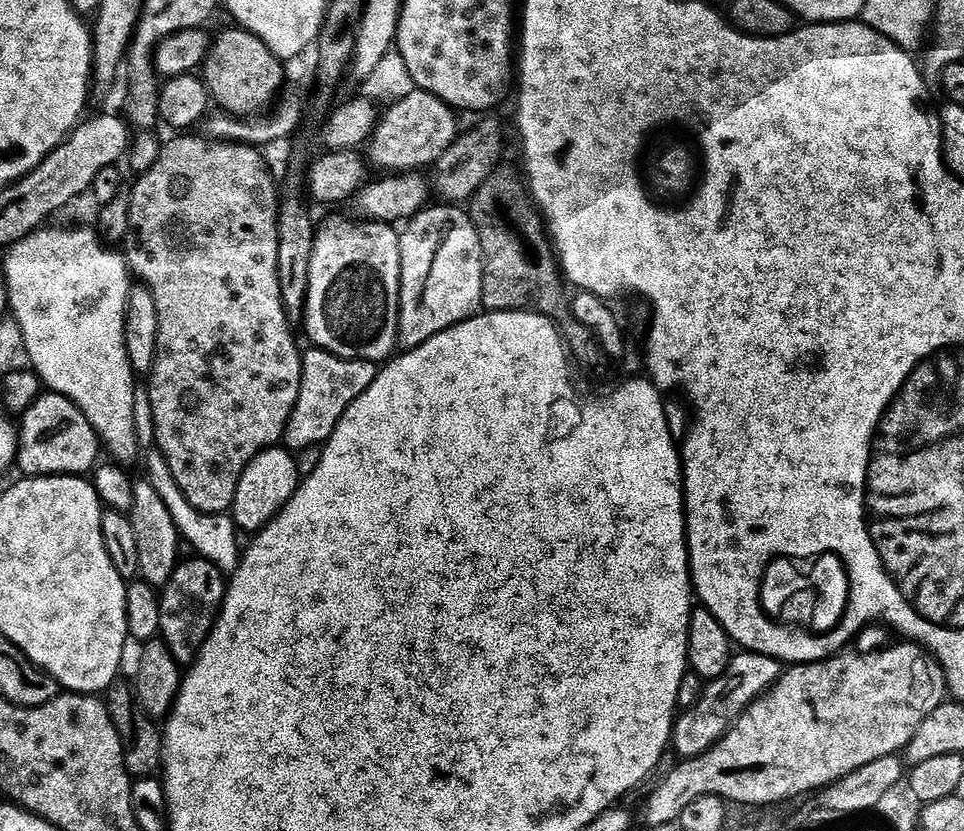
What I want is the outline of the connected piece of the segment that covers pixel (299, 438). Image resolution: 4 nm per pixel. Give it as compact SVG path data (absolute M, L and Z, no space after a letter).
M315 346L310 350L302 356L302 382L298 390L298 402L284 431L283 443L296 454L301 454L307 448L319 449L328 443L348 407L370 387L378 371L377 365L371 360L347 360Z

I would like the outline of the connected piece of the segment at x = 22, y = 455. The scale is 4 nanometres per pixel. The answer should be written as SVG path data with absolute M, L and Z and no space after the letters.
M45 391L19 417L15 467L21 468L25 477L84 476L97 467L101 459L100 452L102 456L100 436L94 430L94 426L90 426L90 418L86 418L86 414L82 414L82 410L78 410L78 406L74 406L74 402L62 394Z

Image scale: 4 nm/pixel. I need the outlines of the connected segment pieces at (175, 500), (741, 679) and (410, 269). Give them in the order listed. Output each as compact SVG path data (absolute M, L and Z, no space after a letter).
M152 446L144 456L144 468L146 479L158 490L158 495L162 497L162 503L166 505L166 510L170 510L170 518L174 518L174 526L178 526L180 539L185 545L193 548L195 555L199 559L210 562L218 566L218 570L225 574L231 574L236 571L240 565L242 555L241 533L238 531L236 523L231 515L219 512L218 514L206 514L199 512L190 502L186 502L186 494L178 490L178 482L174 482L174 474L170 474L170 466L166 466L166 458L160 452L160 449Z
M741 651L733 655L730 666L718 678L703 685L704 693L696 700L693 708L679 713L672 729L671 747L676 748L677 757L701 756L724 737L732 728L732 723L739 718L757 699L764 695L780 678L782 665L779 660L763 656L757 652Z
M444 202L437 205L437 208L423 208L403 225L400 232L400 321L396 343L404 350L422 346L422 342L461 324L469 316L477 315L478 306L484 303L484 255L472 217L463 207L449 206Z

